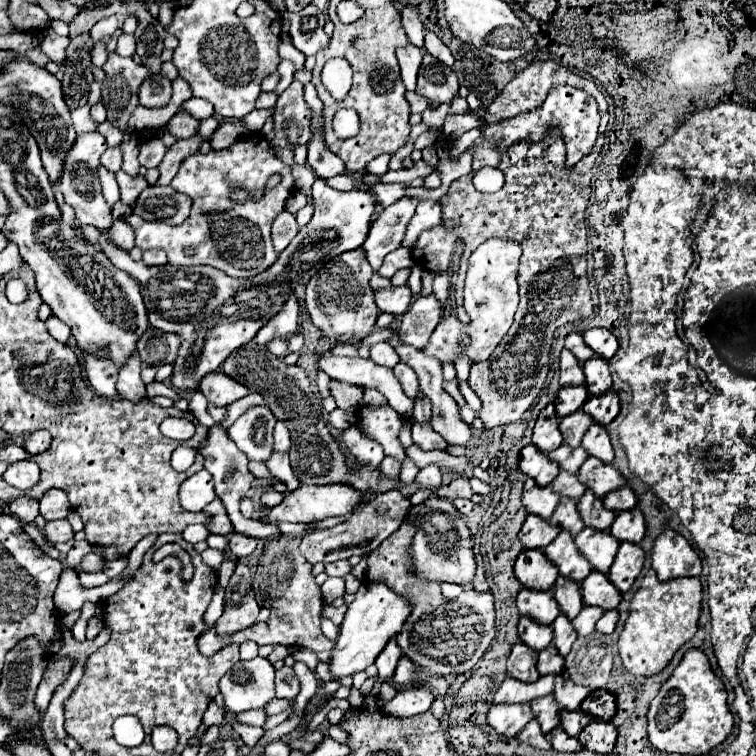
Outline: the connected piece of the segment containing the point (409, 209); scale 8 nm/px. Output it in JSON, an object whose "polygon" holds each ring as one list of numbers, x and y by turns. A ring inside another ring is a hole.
{"polygon":[[403,196,397,204,385,208,377,216,377,220,373,220,363,248,365,248,365,252,369,250,367,260,373,266,374,273,378,274,377,270,389,252,401,248,407,224,415,212,417,202,419,200,415,200,415,198]]}

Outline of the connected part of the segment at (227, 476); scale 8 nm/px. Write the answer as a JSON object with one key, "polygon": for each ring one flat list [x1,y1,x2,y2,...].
{"polygon":[[213,426,211,430,209,430,209,436,207,436,207,442,203,444,203,448,201,448,201,454,205,456,205,468,209,470,209,474,213,476,213,482,215,482,215,494,221,498,221,502,225,504,225,508,227,508,227,514,229,514,229,518,231,518,231,522,233,522,233,526,235,526,235,532,241,532,241,534,245,534,245,536,259,536,259,538,267,538,267,540,271,540,271,538,277,538,281,532,279,532,279,528,277,528,274,524,264,524,257,520,252,520,247,518,243,518,243,514,241,514,241,510,239,510,239,502,241,502,241,498,245,498,245,494,249,492,249,488,251,488,251,482,253,482,253,474,249,472,249,468,247,468,247,456,225,436,225,430,221,430,219,426]]}

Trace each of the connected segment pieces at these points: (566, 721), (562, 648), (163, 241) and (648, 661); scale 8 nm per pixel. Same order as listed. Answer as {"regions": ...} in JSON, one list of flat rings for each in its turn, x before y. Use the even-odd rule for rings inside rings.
{"regions":[[[561,710,559,712,559,718,561,718,561,728,569,734,569,736,577,736,589,722,591,722,591,718,589,718,589,714,585,714,585,712,565,712,565,710]],[[557,616,557,620,551,624,553,628,553,646,557,648,557,652,561,656,567,656,567,652,571,650,575,638,577,638,577,632,575,628,571,626,569,620,565,620,565,616]],[[251,134,249,138,245,138,245,144,235,144,235,148,229,148,229,150,209,152,209,154,201,154,199,152,199,154,189,156,183,162,183,166,179,168,179,172,173,178,171,186,177,192,183,192,183,194,187,194,193,200,189,218,181,226,167,226,165,222,161,221,145,222,145,220,139,220,137,216,127,218,129,226,135,232,135,246,137,248,141,248,141,250,159,248,159,250,165,250,167,252,169,264,173,264,173,266,209,264,213,268,223,270,225,274,229,274,233,278,249,278,249,276,255,276,257,272,263,272,265,268,269,268,277,260,277,252,275,252,273,240,271,240,271,224,273,224,275,216,285,210,285,202,293,194,293,176,291,176,291,168,287,164,283,164,275,156,273,148,269,146,269,142,261,134],[275,172,279,172,283,176,281,178,281,184,277,188,273,188,273,190,267,190,261,200,257,200,257,202,237,202,237,200,231,200,231,194,233,194,235,188,243,188,245,192,263,190,267,178,271,174,275,174],[187,248,191,248,195,254,193,256,187,256,185,254]],[[649,570,631,600,629,616,617,642,623,666,635,676,653,676,661,672,677,648,691,640,697,632,701,598,699,578,673,578,659,582,655,570]]]}

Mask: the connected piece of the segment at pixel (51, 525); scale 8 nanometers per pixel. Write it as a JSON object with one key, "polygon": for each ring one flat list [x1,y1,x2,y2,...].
{"polygon":[[53,520,53,522,47,522,47,526,43,528,47,540,51,544,59,544,59,542,67,542,73,538,73,530,69,526,67,520]]}

